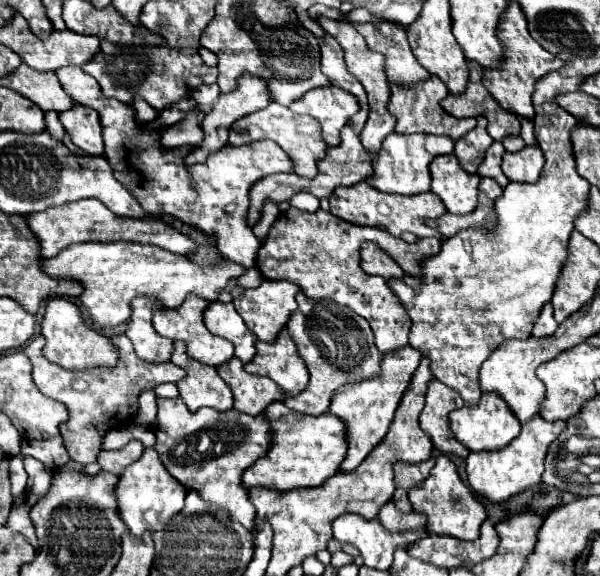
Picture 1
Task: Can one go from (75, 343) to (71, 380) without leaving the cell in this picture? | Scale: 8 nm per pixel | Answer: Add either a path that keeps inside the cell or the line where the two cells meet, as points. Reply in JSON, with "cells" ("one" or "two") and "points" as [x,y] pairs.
{"cells":"two","points":[[41,334],[45,337],[44,357],[65,370],[93,370],[103,366],[114,368],[117,365],[117,361],[119,361],[119,351],[111,339]]}

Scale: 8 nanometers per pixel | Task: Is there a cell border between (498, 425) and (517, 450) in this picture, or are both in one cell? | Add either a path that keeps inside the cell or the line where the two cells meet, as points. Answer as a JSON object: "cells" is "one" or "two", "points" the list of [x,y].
{"cells":"two","points":[[469,452],[500,450],[502,447],[508,446],[508,443],[511,443],[512,439],[515,439],[521,433],[521,423]]}

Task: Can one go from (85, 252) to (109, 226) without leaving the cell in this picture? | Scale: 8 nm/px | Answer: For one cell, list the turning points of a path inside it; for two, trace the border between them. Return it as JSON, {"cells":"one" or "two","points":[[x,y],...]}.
{"cells":"two","points":[[44,259],[58,255],[60,251],[67,249],[70,245],[92,241],[143,243],[163,247],[165,250],[184,255]]}

